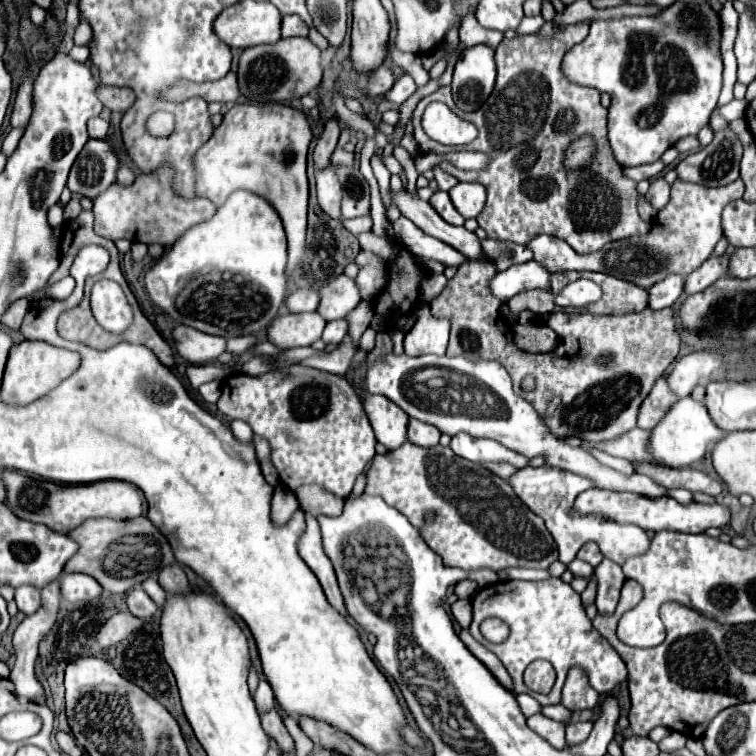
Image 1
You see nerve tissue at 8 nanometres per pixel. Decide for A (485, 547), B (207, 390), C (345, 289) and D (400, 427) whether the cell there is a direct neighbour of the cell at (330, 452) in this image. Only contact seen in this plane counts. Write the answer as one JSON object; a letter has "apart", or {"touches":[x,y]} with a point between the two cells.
{"A":{"touches":[370,463]},"B":{"touches":[220,392]},"C":"apart","D":{"touches":[368,419]}}

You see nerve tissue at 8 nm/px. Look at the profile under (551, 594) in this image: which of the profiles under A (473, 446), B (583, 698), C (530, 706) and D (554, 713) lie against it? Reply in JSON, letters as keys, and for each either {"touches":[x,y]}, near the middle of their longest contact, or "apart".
{"A":"apart","B":{"touches":[588,679]},"C":{"touches":[531,696]},"D":{"touches":[550,704]}}

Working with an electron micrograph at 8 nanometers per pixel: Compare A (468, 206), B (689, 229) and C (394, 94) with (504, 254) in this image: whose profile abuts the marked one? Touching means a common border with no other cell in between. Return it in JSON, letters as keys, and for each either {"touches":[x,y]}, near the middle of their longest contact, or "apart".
{"A":"apart","B":{"touches":[530,249]},"C":"apart"}

